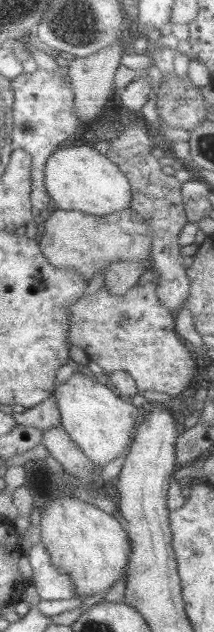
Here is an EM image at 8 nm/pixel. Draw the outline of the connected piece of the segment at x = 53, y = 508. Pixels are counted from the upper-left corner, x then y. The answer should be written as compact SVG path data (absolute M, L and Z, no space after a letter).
M75 496L53 501L41 514L41 540L51 552L53 564L71 576L77 586L77 598L111 591L125 575L132 557L132 541L123 520Z

